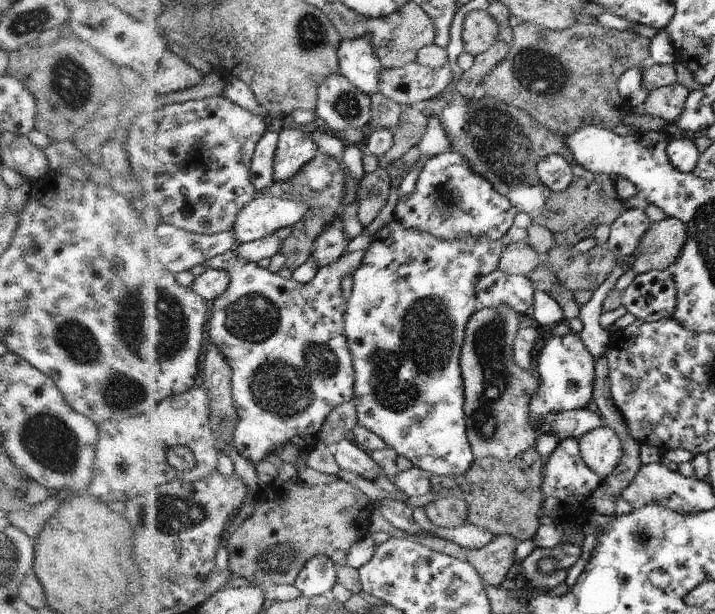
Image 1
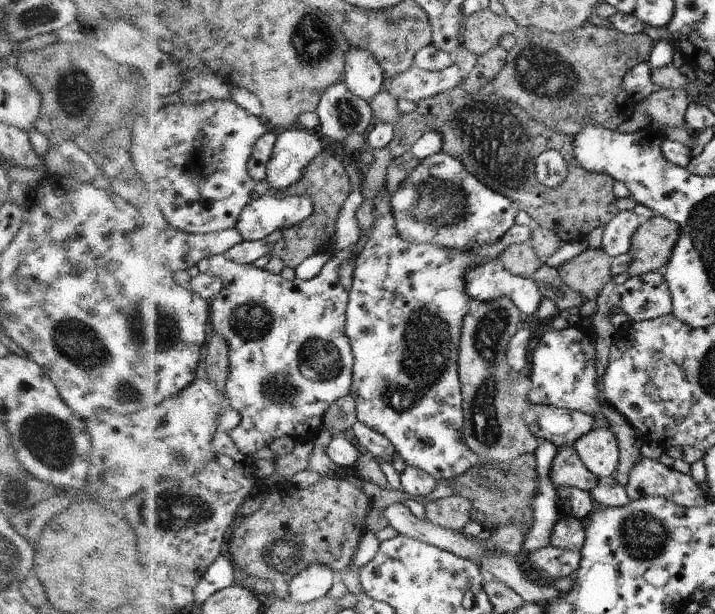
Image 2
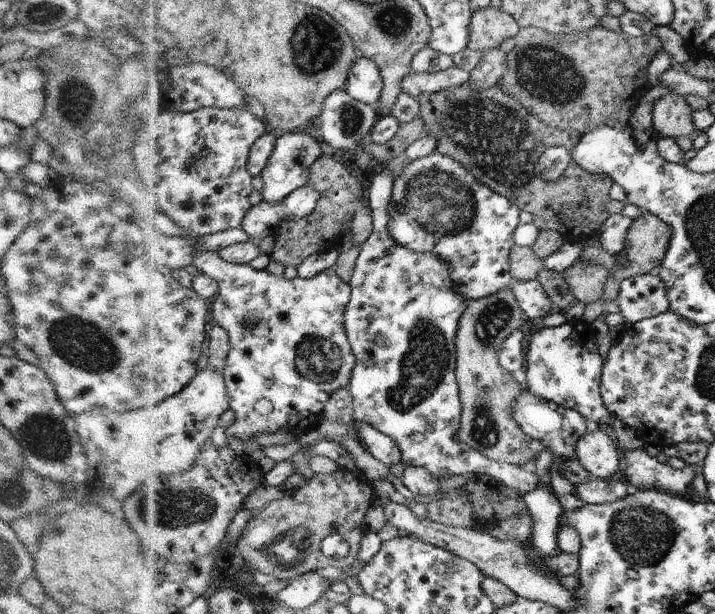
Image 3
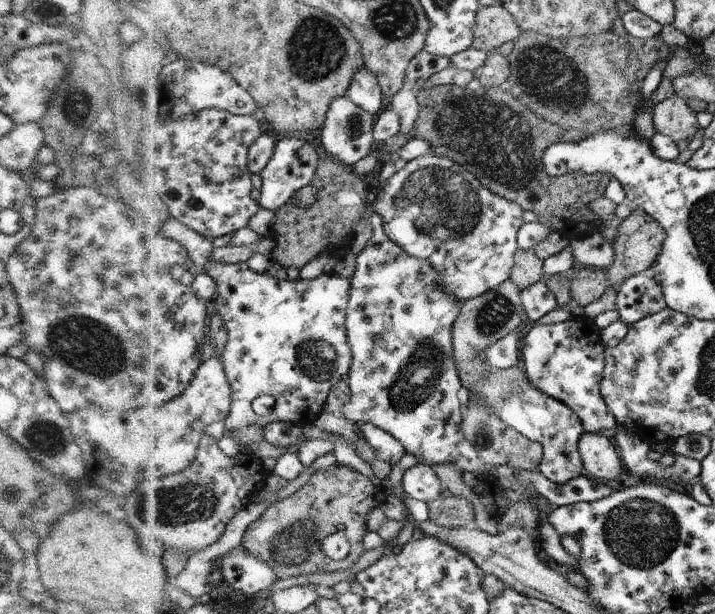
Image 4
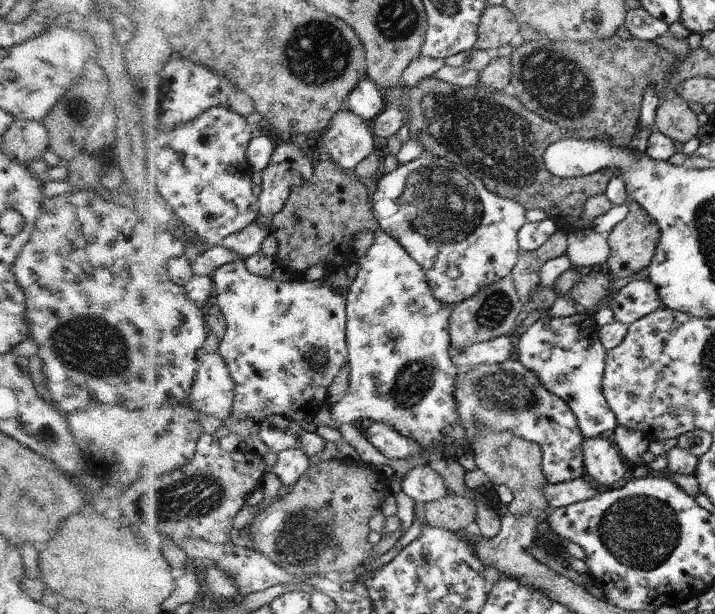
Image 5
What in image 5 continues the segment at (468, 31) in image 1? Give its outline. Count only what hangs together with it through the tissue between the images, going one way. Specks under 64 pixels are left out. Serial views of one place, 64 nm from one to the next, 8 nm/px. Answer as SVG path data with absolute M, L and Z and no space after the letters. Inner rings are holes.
M503 4L486 5L477 28L476 49L494 53L502 44L519 39L519 26L514 14Z

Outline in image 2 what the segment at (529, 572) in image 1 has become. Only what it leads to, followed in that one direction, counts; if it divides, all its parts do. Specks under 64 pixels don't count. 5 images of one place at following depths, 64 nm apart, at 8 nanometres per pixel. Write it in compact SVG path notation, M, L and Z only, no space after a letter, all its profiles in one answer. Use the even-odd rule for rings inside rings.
M552 546L535 550L527 557L531 569L538 572L540 578L548 580L573 577L578 562L581 562L579 550L562 550Z

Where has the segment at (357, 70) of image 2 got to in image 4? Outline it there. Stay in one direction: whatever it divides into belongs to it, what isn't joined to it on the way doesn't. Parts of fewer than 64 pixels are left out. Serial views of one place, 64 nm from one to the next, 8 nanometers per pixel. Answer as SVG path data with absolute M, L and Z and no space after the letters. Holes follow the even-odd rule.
M367 65L357 72L348 95L359 104L359 107L368 110L373 115L380 115L388 106L382 94L382 83L378 75Z

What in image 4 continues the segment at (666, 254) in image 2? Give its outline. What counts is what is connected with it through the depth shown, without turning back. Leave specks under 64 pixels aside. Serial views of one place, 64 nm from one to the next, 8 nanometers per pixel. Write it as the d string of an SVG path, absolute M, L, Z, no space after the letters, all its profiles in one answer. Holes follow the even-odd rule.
M633 207L630 216L625 218L619 227L619 234L612 244L615 259L608 269L610 286L619 288L626 279L652 267L663 250L666 238L666 228L658 220L650 216L642 207Z

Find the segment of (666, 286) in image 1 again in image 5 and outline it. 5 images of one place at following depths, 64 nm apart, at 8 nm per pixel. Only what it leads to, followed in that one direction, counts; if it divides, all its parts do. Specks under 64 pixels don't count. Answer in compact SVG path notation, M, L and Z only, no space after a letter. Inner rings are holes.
M630 280L610 301L614 320L629 326L663 306L657 286L650 280Z

